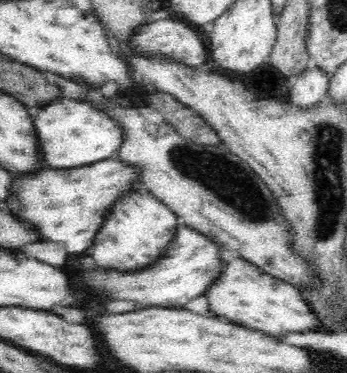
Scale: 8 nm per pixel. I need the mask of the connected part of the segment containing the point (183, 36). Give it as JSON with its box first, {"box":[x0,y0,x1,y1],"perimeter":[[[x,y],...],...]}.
{"box":[132,20,211,66],"perimeter":[[[156,20],[136,32],[132,47],[138,53],[158,53],[180,59],[189,66],[211,66],[209,48],[187,20]]]}

